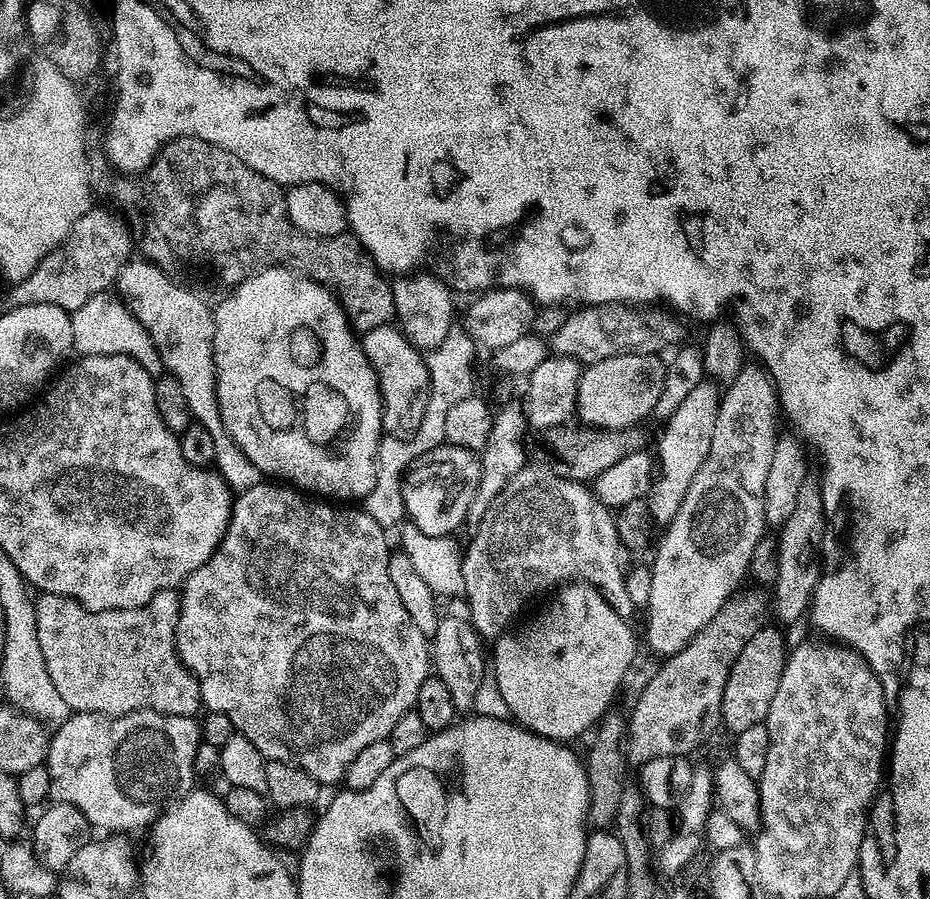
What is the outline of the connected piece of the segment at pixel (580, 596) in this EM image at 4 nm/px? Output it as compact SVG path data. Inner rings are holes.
M573 582L563 585L555 593L552 605L549 606L545 612L540 612L532 621L529 622L525 628L517 627L515 630L509 631L503 636L497 636L494 643L491 645L492 656L490 652L490 672L496 677L496 690L498 693L498 700L501 705L508 707L507 715L511 717L515 723L522 728L527 728L529 732L545 736L548 740L555 740L557 742L572 742L575 736L580 736L584 731L595 729L596 725L609 715L612 704L612 699L617 699L618 693L621 691L621 684L623 682L623 675L629 669L632 659L638 655L638 648L636 648L636 636L632 633L631 623L627 619L620 617L607 602L604 601L604 596L601 595L596 588L590 584L583 582Z

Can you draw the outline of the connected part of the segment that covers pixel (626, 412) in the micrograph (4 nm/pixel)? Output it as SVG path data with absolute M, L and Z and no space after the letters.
M638 352L611 356L597 364L587 365L581 371L576 394L574 412L579 423L606 431L636 428L639 420L648 420L653 415L659 391L662 390L664 371L656 358Z

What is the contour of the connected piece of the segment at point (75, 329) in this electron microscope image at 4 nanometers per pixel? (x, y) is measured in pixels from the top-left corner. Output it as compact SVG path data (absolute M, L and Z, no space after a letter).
M111 291L100 292L90 298L90 302L78 306L78 310L70 315L72 351L77 357L122 354L134 358L134 362L138 362L138 366L142 366L146 374L153 378L165 375L164 363L158 354L158 346L154 346L154 338L150 338L146 326L142 326L142 322L128 309L119 295Z

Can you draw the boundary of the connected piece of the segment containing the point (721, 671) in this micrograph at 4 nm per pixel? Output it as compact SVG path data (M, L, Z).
M752 586L749 592L744 591L737 591L731 596L722 610L718 610L718 614L714 614L714 618L710 618L710 622L706 622L706 626L702 626L702 630L698 630L698 634L694 634L694 638L690 638L682 650L678 650L678 654L667 657L661 663L636 704L631 705L631 714L628 714L626 724L626 760L631 767L633 765L634 768L639 768L657 758L691 757L691 752L702 747L715 734L716 727L721 727L722 690L726 688L730 666L734 666L738 654L742 654L742 646L746 646L746 642L750 642L750 638L754 638L754 634L765 627L764 615L767 617L770 612L770 596L767 591L756 586Z

